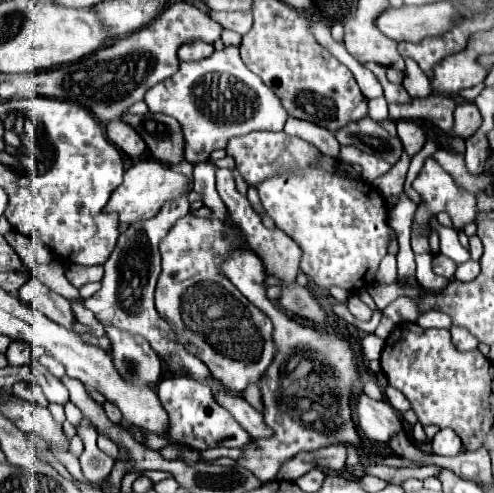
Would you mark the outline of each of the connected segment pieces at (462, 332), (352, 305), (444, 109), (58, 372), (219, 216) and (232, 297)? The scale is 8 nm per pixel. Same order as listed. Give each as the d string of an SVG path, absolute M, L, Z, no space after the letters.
M452 327L452 343L458 351L474 351L478 349L478 339L474 339L474 335L470 335L466 329L462 327Z
M352 297L352 299L348 301L348 309L350 309L350 313L352 313L358 321L370 321L370 317L372 317L372 309L370 309L366 303L362 303L358 297Z
M430 95L426 99L414 99L410 103L390 103L390 119L430 119L440 129L452 129L452 113L456 109L454 99L444 95Z
M42 355L38 361L40 361L52 375L56 375L56 377L64 377L64 375L66 375L66 369L62 367L62 363L58 363L56 359L52 359L50 355Z
M210 161L196 163L193 166L193 190L201 195L204 205L212 211L212 219L226 223L228 211L226 211L226 205L222 203L216 187L214 187L214 179L212 179L216 173L216 167Z
M194 215L178 219L176 227L172 227L160 243L162 273L156 285L156 309L172 323L178 343L196 355L210 369L214 379L244 391L248 385L260 385L278 347L272 337L272 321L218 269L218 257L226 255L226 243L214 239L214 235L222 231L234 233L228 225L218 227L218 223L210 223L210 219Z

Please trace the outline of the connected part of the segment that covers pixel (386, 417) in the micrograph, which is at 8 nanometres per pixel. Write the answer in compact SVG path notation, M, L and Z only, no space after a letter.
M366 393L358 395L356 413L358 413L358 427L372 445L386 443L390 435L398 431L398 427L402 427L398 413L392 409L388 401L374 401Z

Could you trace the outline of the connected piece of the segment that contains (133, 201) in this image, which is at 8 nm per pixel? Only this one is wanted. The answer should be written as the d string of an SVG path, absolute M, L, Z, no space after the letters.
M138 161L134 163L126 173L124 173L124 181L122 185L114 191L114 195L110 197L110 203L106 205L106 211L116 211L120 221L124 223L136 223L142 219L150 219L154 215L158 215L158 211L162 209L162 205L166 201L174 201L178 197L182 197L184 193L190 191L190 183L192 179L188 179L182 173L172 171L170 167L162 165L160 161Z

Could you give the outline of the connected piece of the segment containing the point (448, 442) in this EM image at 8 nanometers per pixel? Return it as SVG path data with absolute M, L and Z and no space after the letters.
M440 429L430 445L432 445L436 455L450 455L450 457L454 457L454 455L458 455L462 451L462 441L452 429Z

